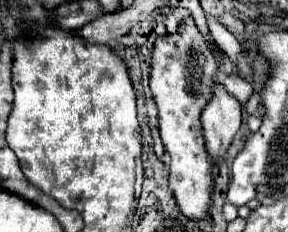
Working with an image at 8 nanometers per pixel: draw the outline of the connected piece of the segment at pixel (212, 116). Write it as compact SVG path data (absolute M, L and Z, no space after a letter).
M216 84L212 86L212 98L204 106L200 122L210 158L214 162L224 160L226 150L242 124L240 102L222 84Z

